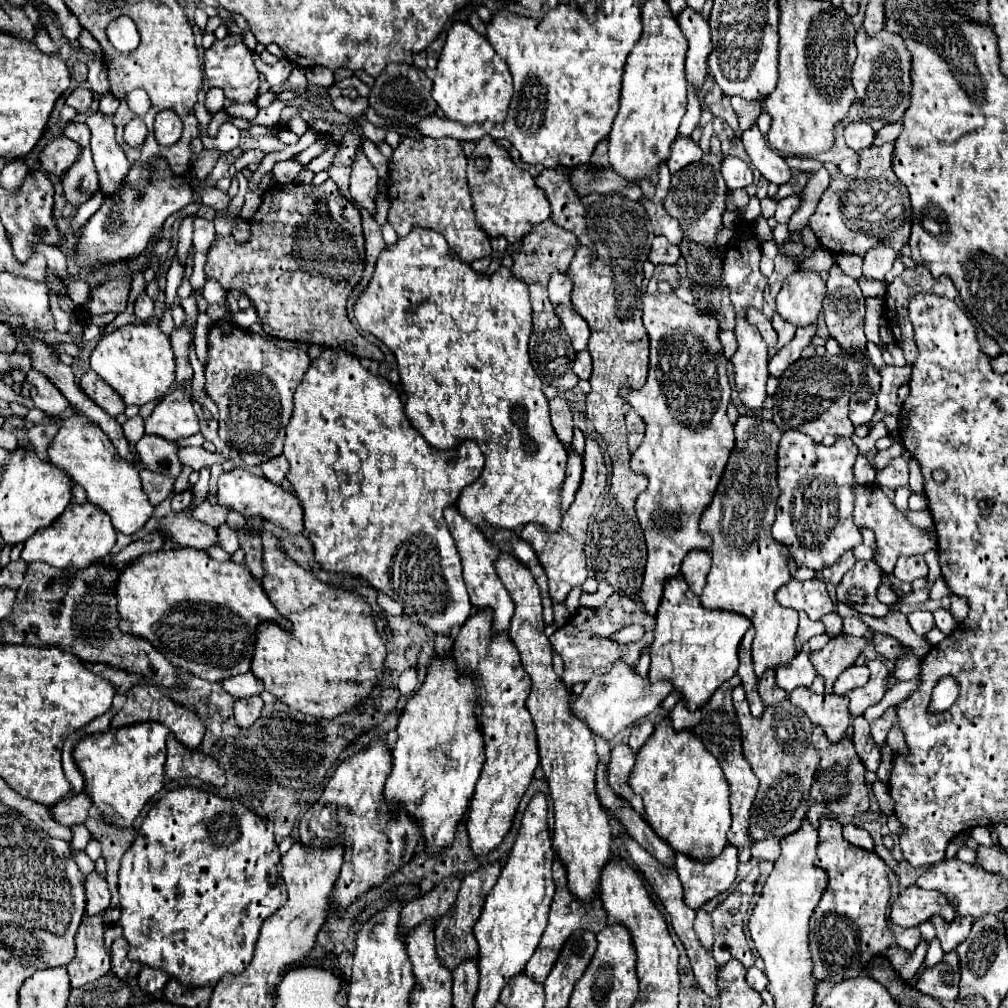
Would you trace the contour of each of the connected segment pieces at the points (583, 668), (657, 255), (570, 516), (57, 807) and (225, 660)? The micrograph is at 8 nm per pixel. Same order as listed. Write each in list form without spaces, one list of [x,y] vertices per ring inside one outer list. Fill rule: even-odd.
[[[624,598],[624,614],[626,614],[626,624],[642,624],[646,634],[642,640],[634,642],[634,644],[626,644],[626,646],[620,646],[616,642],[612,642],[612,634],[620,628],[616,624],[612,624],[610,620],[610,608],[608,606],[602,606],[602,608],[578,608],[578,612],[568,620],[568,624],[560,630],[556,630],[552,636],[550,636],[550,642],[552,646],[558,650],[558,654],[562,656],[564,660],[564,676],[562,676],[562,682],[572,688],[576,682],[586,682],[590,680],[590,676],[594,674],[606,674],[614,660],[620,660],[624,658],[626,664],[630,666],[636,666],[640,654],[644,650],[648,650],[652,646],[652,640],[654,640],[654,624],[656,624],[656,618],[654,616],[648,616],[646,610],[636,602],[636,600],[630,600],[630,598]]]
[[[656,236],[652,242],[652,250],[648,254],[648,260],[652,264],[676,264],[676,260],[680,258],[680,250],[678,246],[668,244],[668,240],[664,236]]]
[[[586,440],[584,468],[586,468],[586,474],[582,478],[578,496],[576,496],[574,504],[570,506],[570,510],[566,512],[560,530],[556,534],[546,534],[542,528],[522,528],[522,532],[520,532],[520,538],[526,540],[534,548],[542,568],[544,568],[544,572],[548,576],[552,604],[562,604],[566,600],[568,592],[572,588],[576,588],[576,586],[582,586],[586,582],[586,578],[588,578],[586,558],[584,558],[586,528],[588,528],[588,520],[592,516],[592,510],[594,510],[594,504],[596,504],[598,496],[606,488],[606,466],[604,466],[604,460],[602,460],[602,452],[600,452],[600,448],[598,448],[598,444],[594,440]]]
[[[74,794],[72,798],[64,798],[50,806],[50,816],[60,822],[62,826],[74,826],[74,824],[84,824],[88,810],[90,810],[90,798],[82,794]]]
[[[180,548],[180,550],[160,550],[154,554],[144,554],[134,564],[126,566],[120,572],[118,588],[118,612],[122,616],[122,632],[138,636],[154,644],[176,668],[186,670],[198,678],[210,682],[222,682],[226,678],[244,674],[250,670],[256,628],[262,622],[280,624],[290,628],[292,624],[274,608],[268,600],[262,584],[254,580],[250,570],[244,564],[218,562],[202,550]]]

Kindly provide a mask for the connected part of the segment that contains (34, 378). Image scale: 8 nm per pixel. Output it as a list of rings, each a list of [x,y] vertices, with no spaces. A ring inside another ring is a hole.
[[[34,370],[28,372],[28,382],[30,382],[30,398],[34,400],[34,406],[42,410],[48,418],[58,418],[66,408],[70,408],[68,400],[46,380],[46,376],[38,376]]]

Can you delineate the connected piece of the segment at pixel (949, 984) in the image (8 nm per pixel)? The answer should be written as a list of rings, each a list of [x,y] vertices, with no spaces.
[[[948,952],[940,964],[920,972],[916,988],[922,994],[928,994],[936,1000],[956,1000],[958,982],[960,982],[958,956],[956,952]]]

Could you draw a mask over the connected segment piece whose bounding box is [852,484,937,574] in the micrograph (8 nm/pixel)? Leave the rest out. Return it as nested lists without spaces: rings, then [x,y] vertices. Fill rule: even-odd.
[[[870,484],[870,486],[854,486],[854,512],[852,512],[854,524],[858,528],[872,528],[874,536],[876,536],[876,552],[874,552],[874,560],[876,564],[882,568],[882,572],[892,574],[896,558],[906,555],[924,555],[930,550],[936,549],[937,538],[932,536],[926,530],[910,524],[902,512],[896,510],[894,502],[882,492],[880,486]]]

